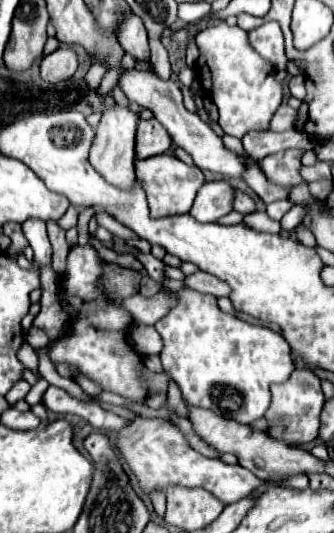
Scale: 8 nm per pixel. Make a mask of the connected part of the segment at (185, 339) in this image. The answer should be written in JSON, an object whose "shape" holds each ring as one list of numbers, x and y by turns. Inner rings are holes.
{"shape":[[178,290,172,292,176,298,176,304,168,310,164,318,160,318,154,328,162,336,162,352,160,352,160,362,164,372,178,384,182,398,190,406,206,408,216,412,218,416,236,420,240,424,250,424,258,418,264,416,264,412,270,406,270,384,274,382,284,382,290,378,294,366,290,360,290,346,288,342,276,334,270,328,258,326,258,324,248,324,232,314,226,314,218,308,216,296,202,294,196,290]]}

